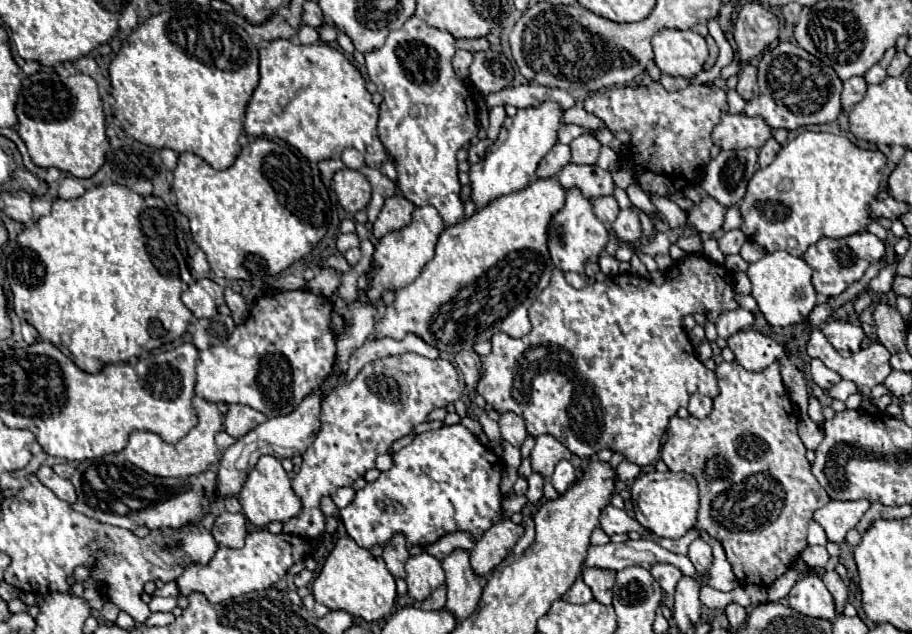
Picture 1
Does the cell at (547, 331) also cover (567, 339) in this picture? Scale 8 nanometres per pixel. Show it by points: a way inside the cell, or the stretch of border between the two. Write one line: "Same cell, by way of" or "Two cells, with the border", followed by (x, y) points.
Same cell, by way of (563, 333)

